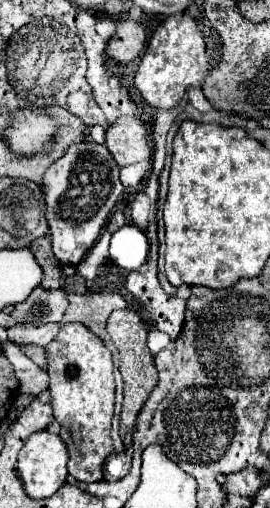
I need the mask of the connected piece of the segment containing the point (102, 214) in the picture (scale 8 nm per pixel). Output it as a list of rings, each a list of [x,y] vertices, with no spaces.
[[[96,142],[72,144],[68,152],[46,170],[44,196],[46,196],[46,218],[50,226],[50,240],[56,258],[62,264],[76,266],[98,240],[110,212],[124,192],[118,178],[118,164],[108,154],[106,146]]]

